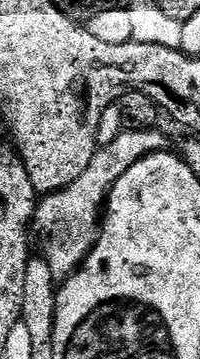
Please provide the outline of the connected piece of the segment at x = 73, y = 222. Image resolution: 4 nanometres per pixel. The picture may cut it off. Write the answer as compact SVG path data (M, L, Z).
M157 127L126 128L115 139L115 143L107 143L98 148L91 163L87 163L87 171L83 171L75 183L54 193L46 193L38 200L31 220L31 233L36 248L37 245L41 248L38 249L39 255L51 269L53 277L64 279L71 276L85 261L85 256L93 250L101 231L105 203L115 183L119 183L119 178L148 153L159 153L170 148L168 139L159 130Z

